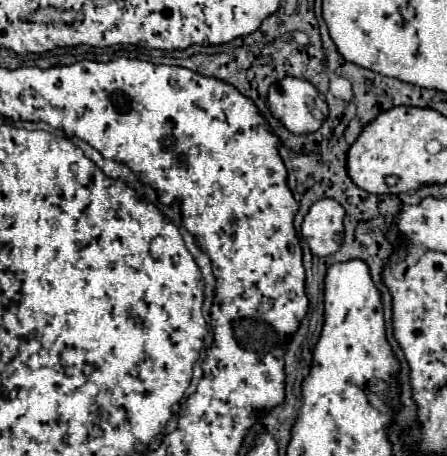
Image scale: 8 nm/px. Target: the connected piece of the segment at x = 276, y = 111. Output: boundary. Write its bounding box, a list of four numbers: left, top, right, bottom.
[270,78,328,134]

